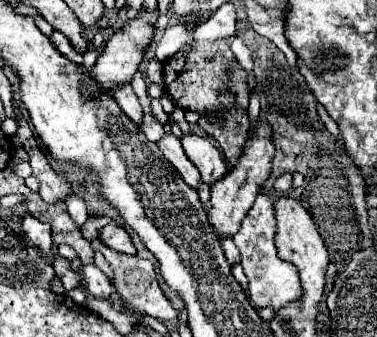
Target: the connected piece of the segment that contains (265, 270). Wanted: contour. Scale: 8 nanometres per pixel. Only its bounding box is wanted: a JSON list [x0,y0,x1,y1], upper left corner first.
[233,194,303,310]

